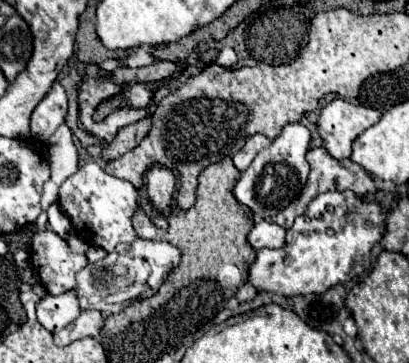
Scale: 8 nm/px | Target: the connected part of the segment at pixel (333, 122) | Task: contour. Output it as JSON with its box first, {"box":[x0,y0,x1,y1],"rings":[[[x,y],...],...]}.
{"box":[318,97,382,159],"rings":[[[336,97],[320,111],[318,131],[324,139],[324,147],[334,159],[348,159],[352,155],[352,141],[368,127],[380,121],[382,113],[372,107],[352,105],[342,97]]]}

